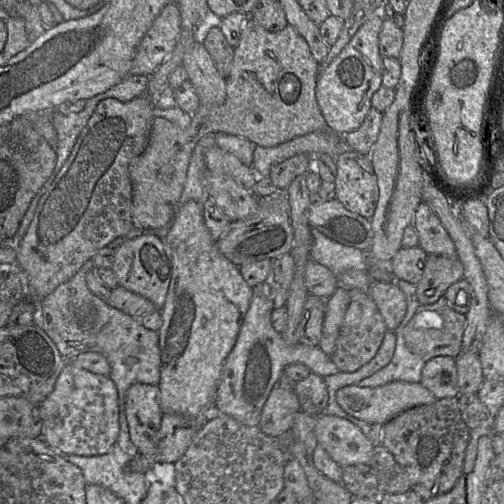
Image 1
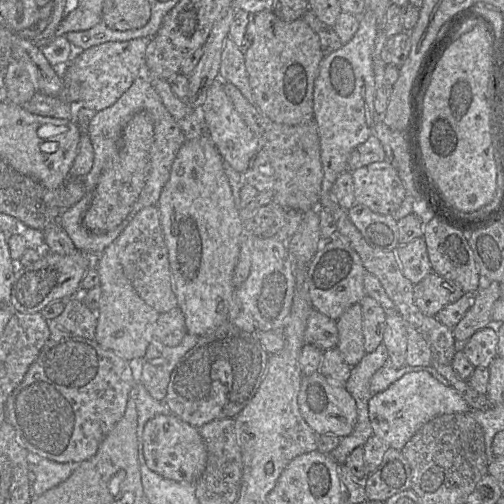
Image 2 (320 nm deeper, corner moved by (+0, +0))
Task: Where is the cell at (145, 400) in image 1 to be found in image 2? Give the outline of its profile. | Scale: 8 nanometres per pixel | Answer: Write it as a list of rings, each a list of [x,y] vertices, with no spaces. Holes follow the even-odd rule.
[[[172,413],[148,420],[143,430],[143,454],[151,470],[167,479],[193,484],[202,475],[207,462],[206,446],[198,428]]]

